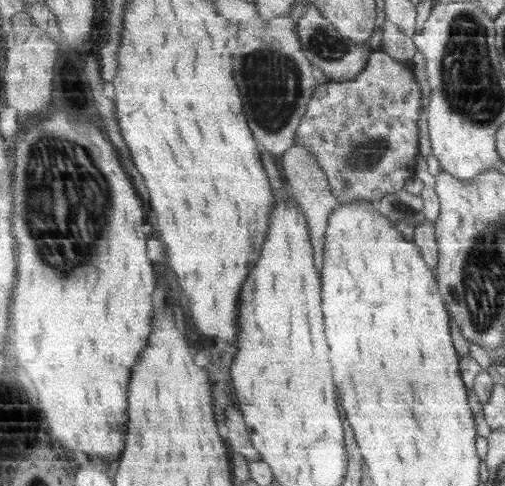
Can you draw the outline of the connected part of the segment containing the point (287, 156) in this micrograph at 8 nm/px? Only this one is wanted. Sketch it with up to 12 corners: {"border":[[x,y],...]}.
{"border":[[309,148],[278,159],[306,213],[315,265],[324,268],[329,216],[341,202]]}

